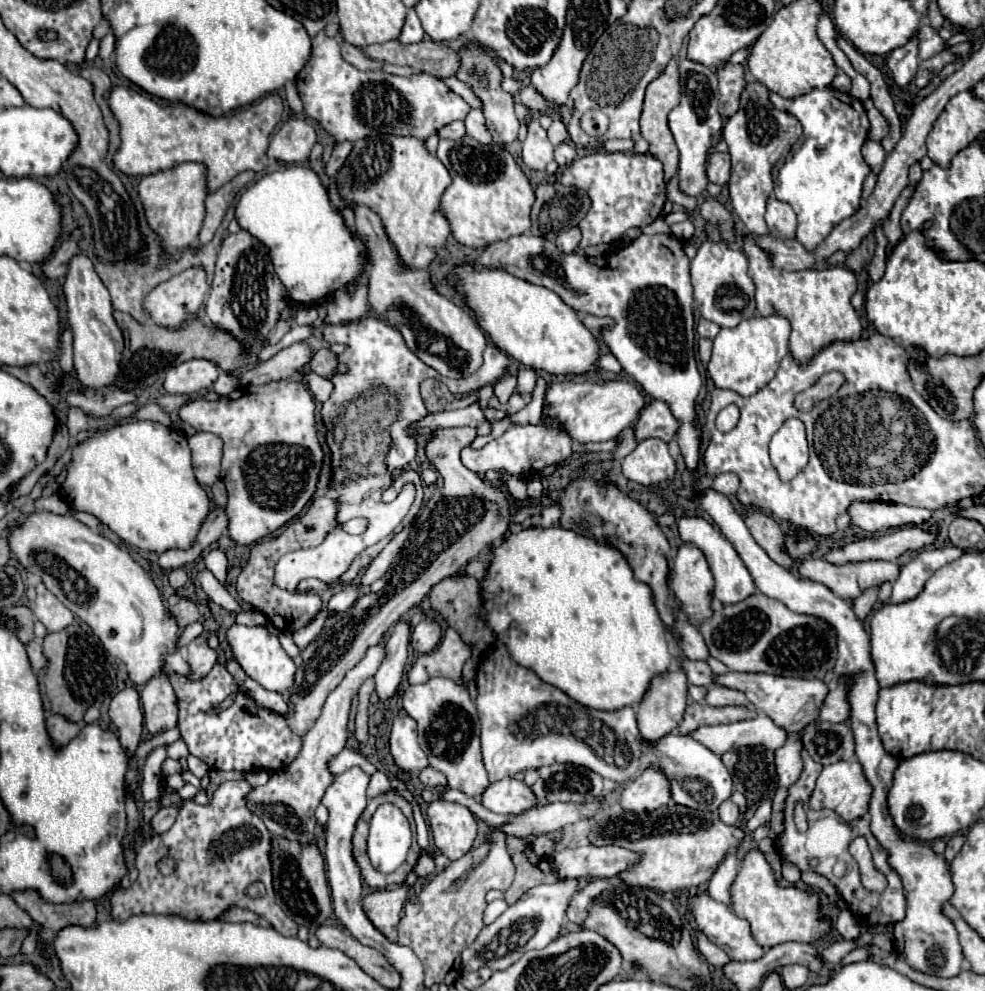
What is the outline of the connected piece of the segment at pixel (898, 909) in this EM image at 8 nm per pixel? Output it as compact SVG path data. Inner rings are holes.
M802 751L802 759L804 759L804 771L802 771L802 777L790 787L790 795L786 799L786 809L784 809L784 825L786 825L786 831L782 833L780 841L778 841L778 851L780 855L784 855L788 861L792 861L800 871L808 871L808 869L814 869L816 873L828 877L836 889L840 891L842 899L846 901L846 905L850 907L850 911L854 913L854 917L858 919L858 923L866 923L866 925L888 925L888 923L896 923L896 921L902 921L904 919L904 913L906 913L906 897L904 897L904 889L902 889L902 883L900 883L900 877L898 873L888 865L886 861L886 849L882 849L882 845L876 841L876 837L872 835L870 831L870 823L868 823L868 817L862 817L862 819L854 819L854 821L844 821L842 817L838 817L834 811L828 811L828 809L820 809L820 811L812 811L808 807L808 797L814 789L814 783L816 783L816 777L820 775L822 771L822 765L812 761L806 751ZM796 803L802 803L804 805L804 811L808 815L808 833L798 833L796 831L796 825L794 825L794 807ZM856 835L864 835L868 839L868 845L870 845L870 851L872 851L872 857L874 857L874 865L878 871L882 871L888 879L888 887L882 891L882 893L872 893L872 891L866 891L860 883L860 877L858 877L858 863L854 861L854 857L848 853L848 845L850 841L856 837ZM812 859L818 859L818 863L812 867Z

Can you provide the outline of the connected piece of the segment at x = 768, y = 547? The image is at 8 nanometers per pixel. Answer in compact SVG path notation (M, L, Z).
M748 509L744 523L748 527L748 531L752 533L752 537L756 539L756 543L770 555L772 561L776 561L782 567L790 567L794 561L782 551L782 529L780 523L776 519L772 519L770 515L762 513L762 511L752 511Z

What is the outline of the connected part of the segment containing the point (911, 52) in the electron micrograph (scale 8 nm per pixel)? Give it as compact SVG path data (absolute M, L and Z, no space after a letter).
M914 33L906 45L894 49L888 55L888 69L894 75L894 81L902 87L910 85L914 79L914 71L918 69L920 57L918 57L918 33Z

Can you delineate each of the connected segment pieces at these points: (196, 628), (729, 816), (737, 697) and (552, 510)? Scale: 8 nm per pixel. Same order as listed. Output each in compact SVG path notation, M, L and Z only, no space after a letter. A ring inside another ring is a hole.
M200 621L190 623L190 625L180 633L180 637L178 637L178 648L187 646L192 640L198 637L202 631L204 631L204 627L202 627Z
M724 801L722 805L720 805L720 819L726 823L726 825L734 825L734 823L738 823L740 821L740 807L734 803L734 801Z
M714 685L708 689L706 703L708 705L720 705L720 707L724 707L724 705L750 705L746 695L742 695L742 691L728 689L722 685Z
M555 504L554 506L543 509L540 513L533 515L528 523L530 527L551 527L558 522L561 514L561 507L558 504Z

